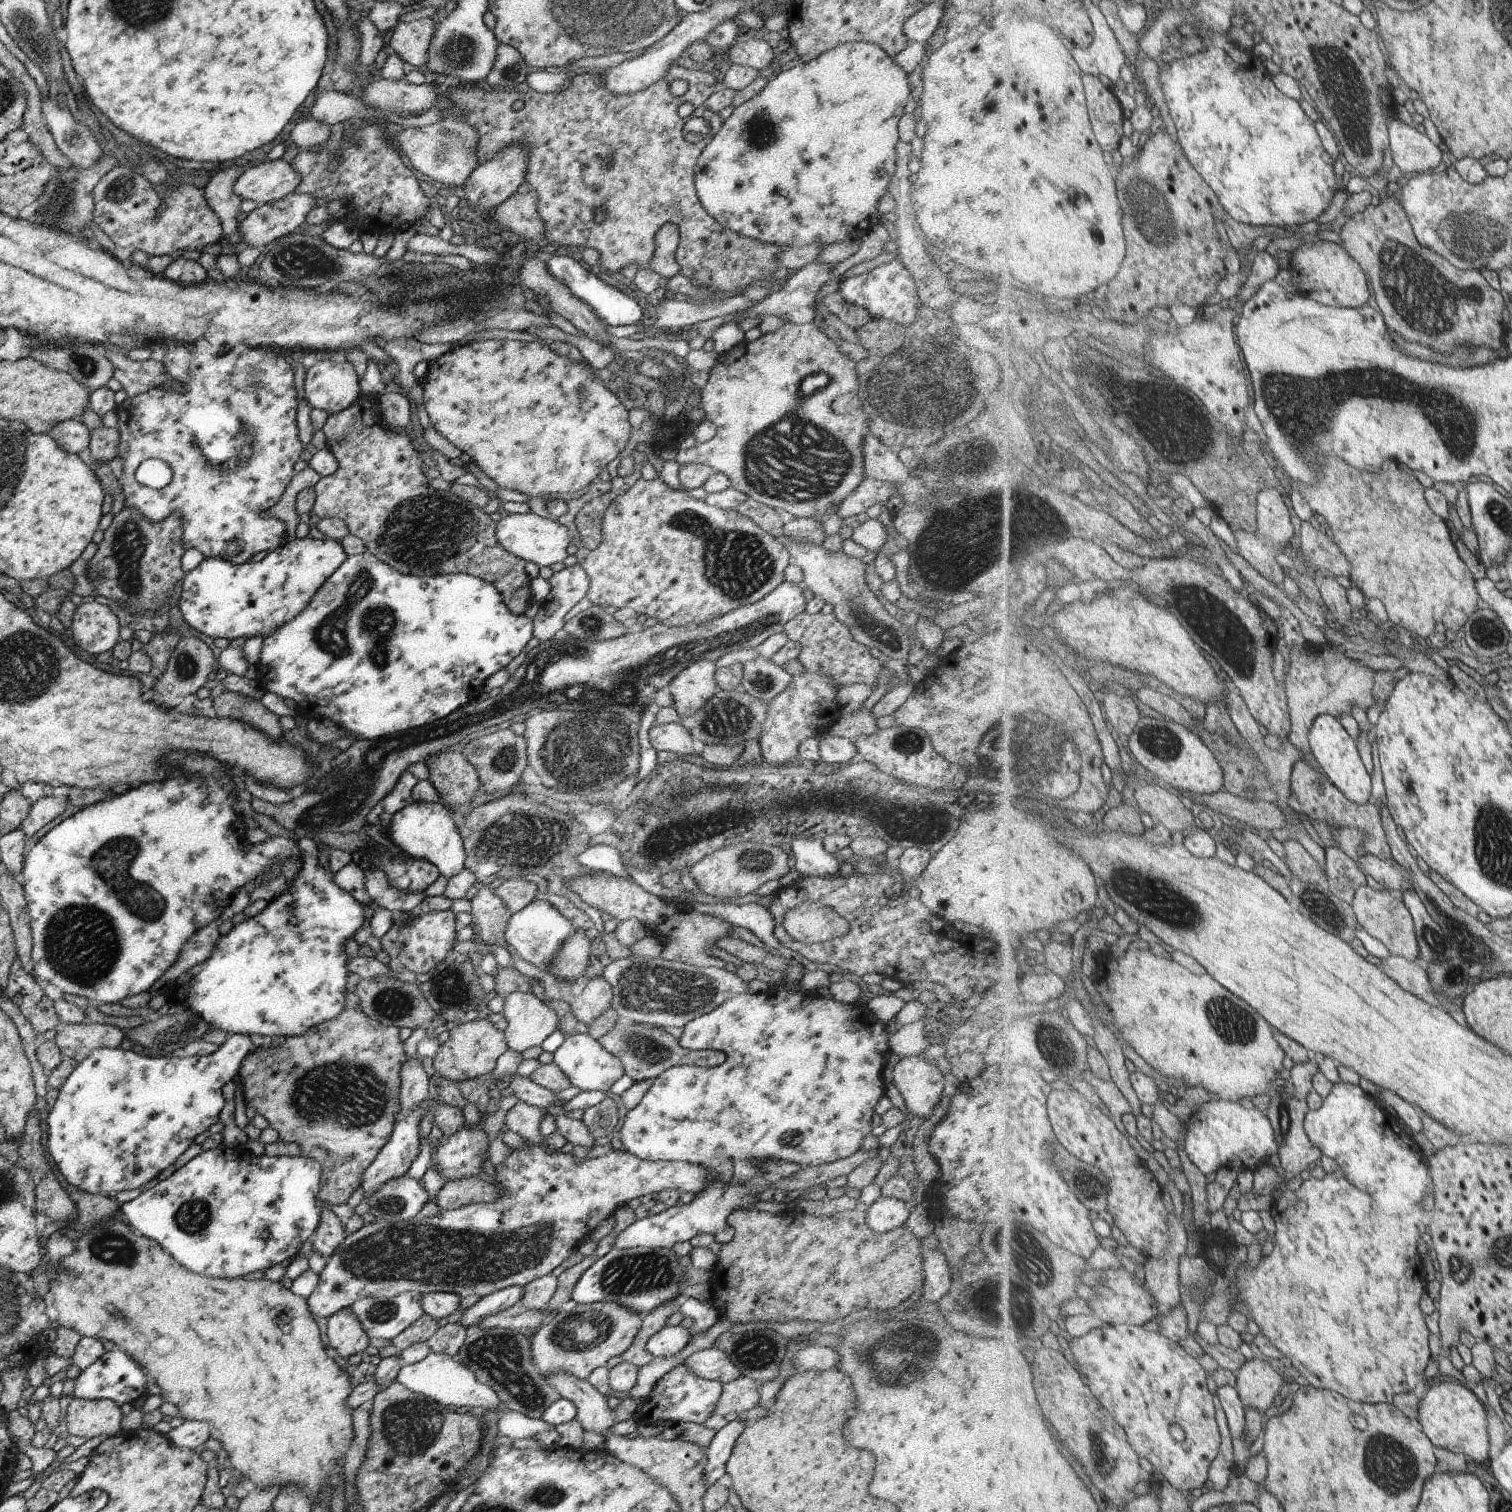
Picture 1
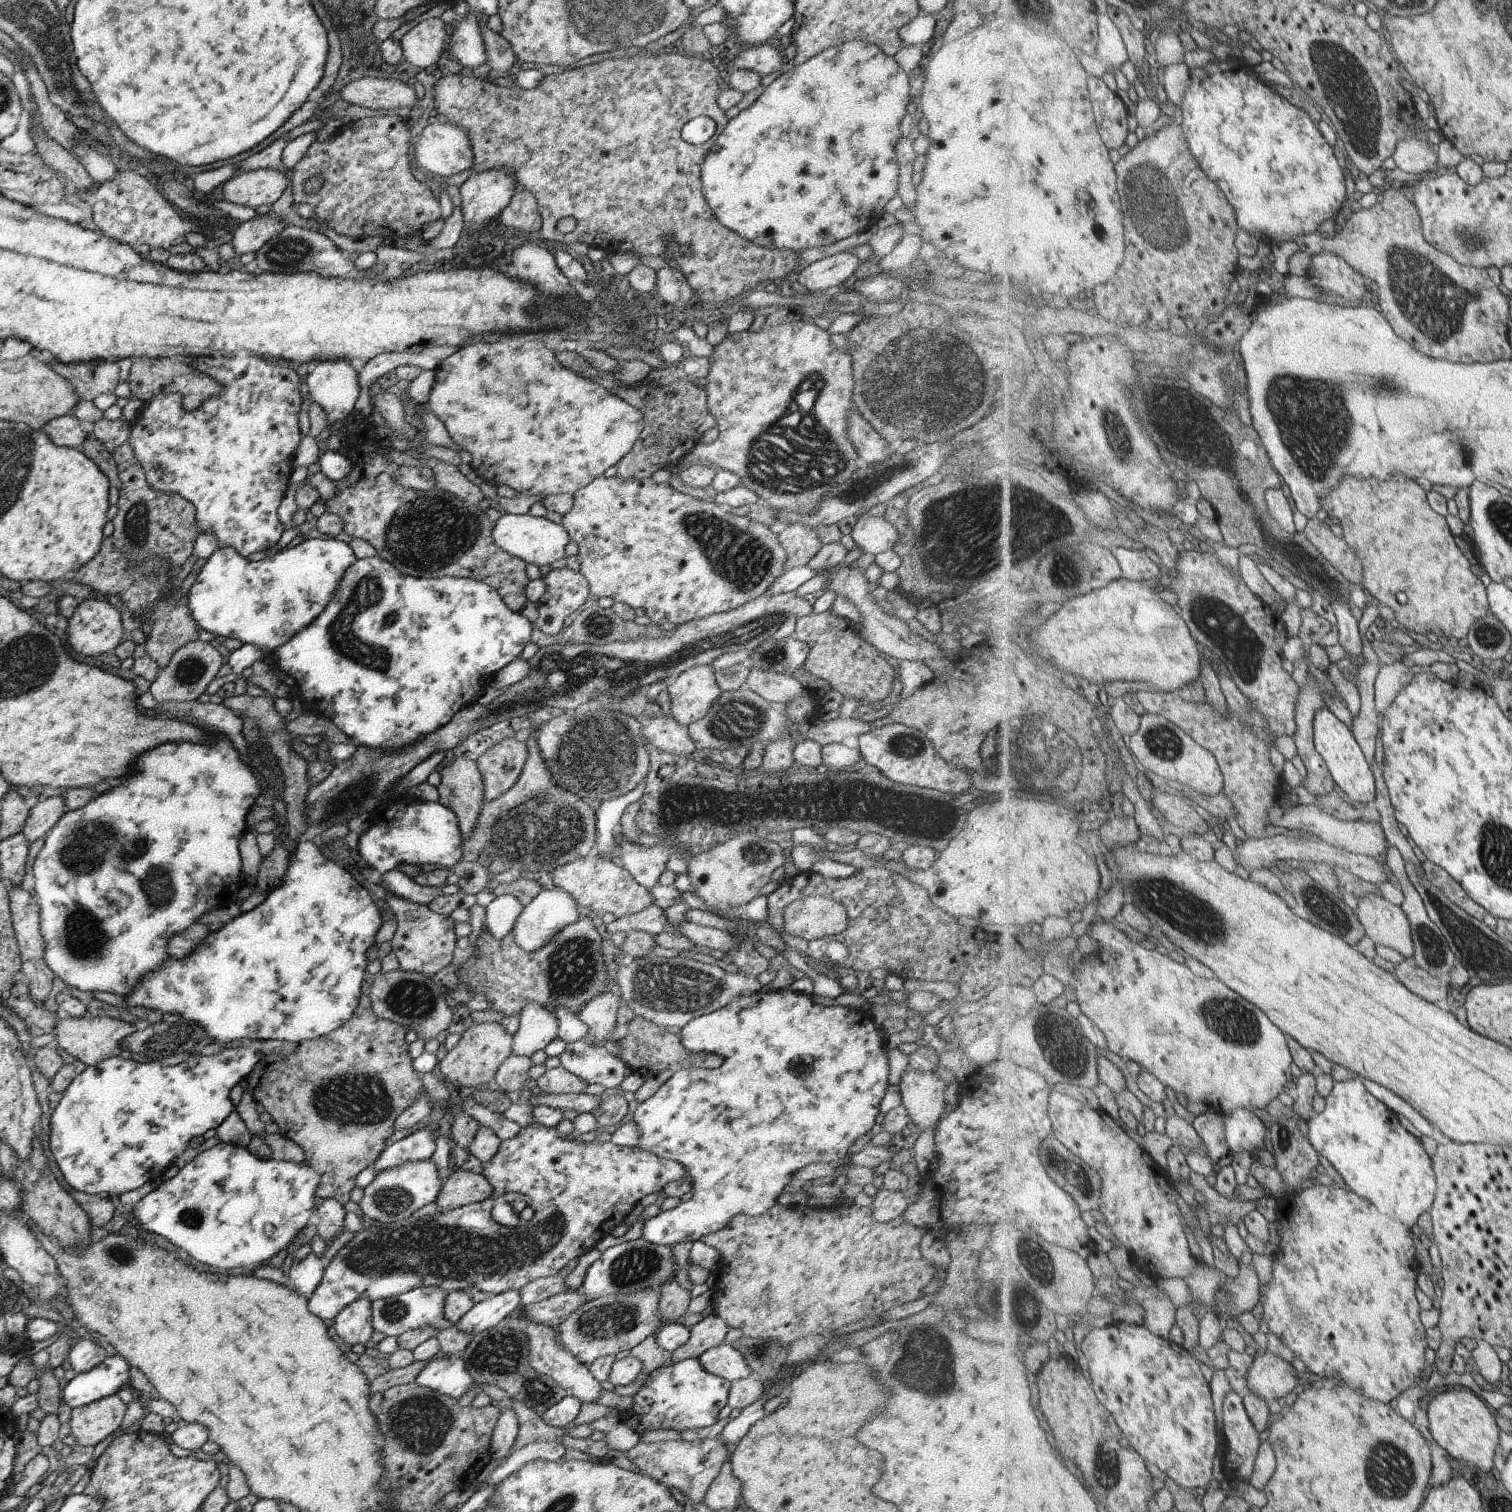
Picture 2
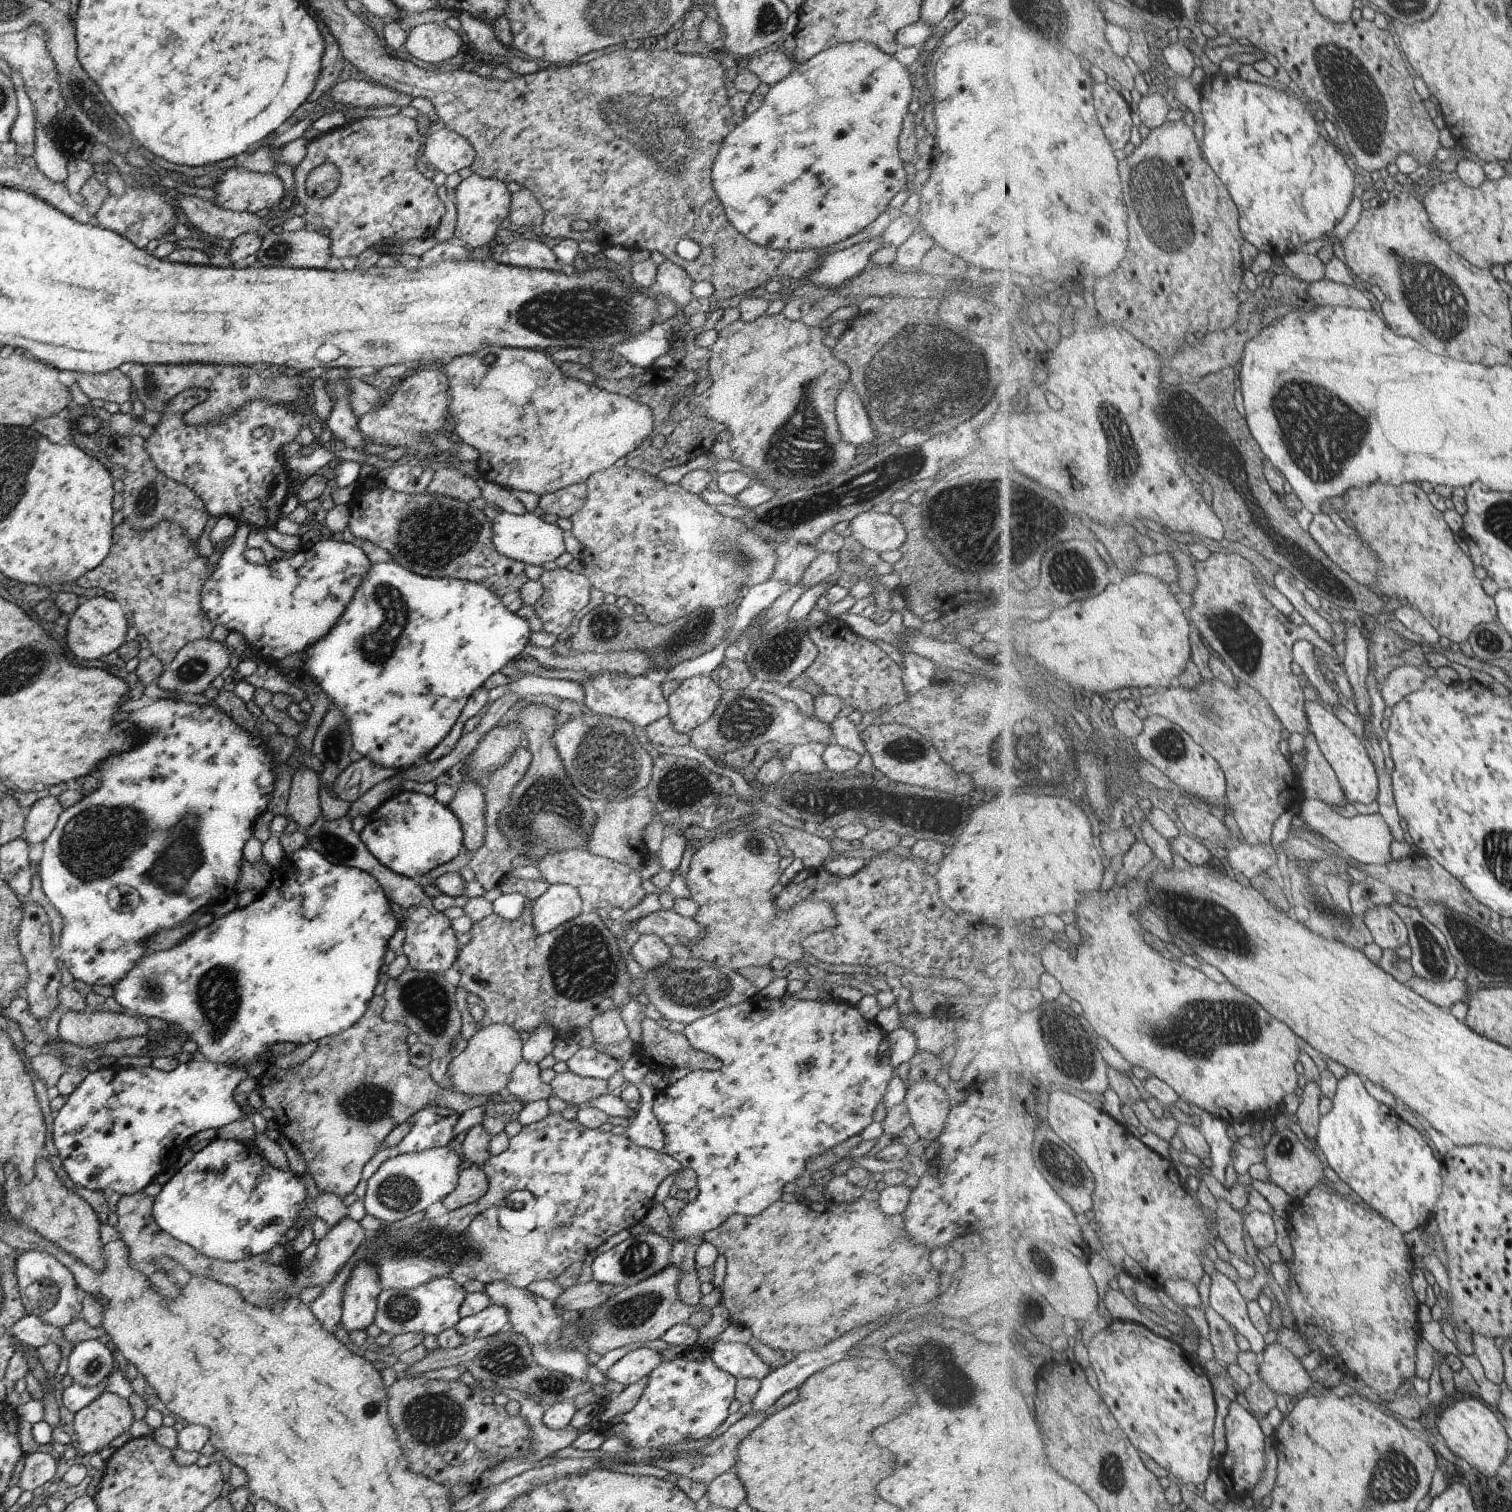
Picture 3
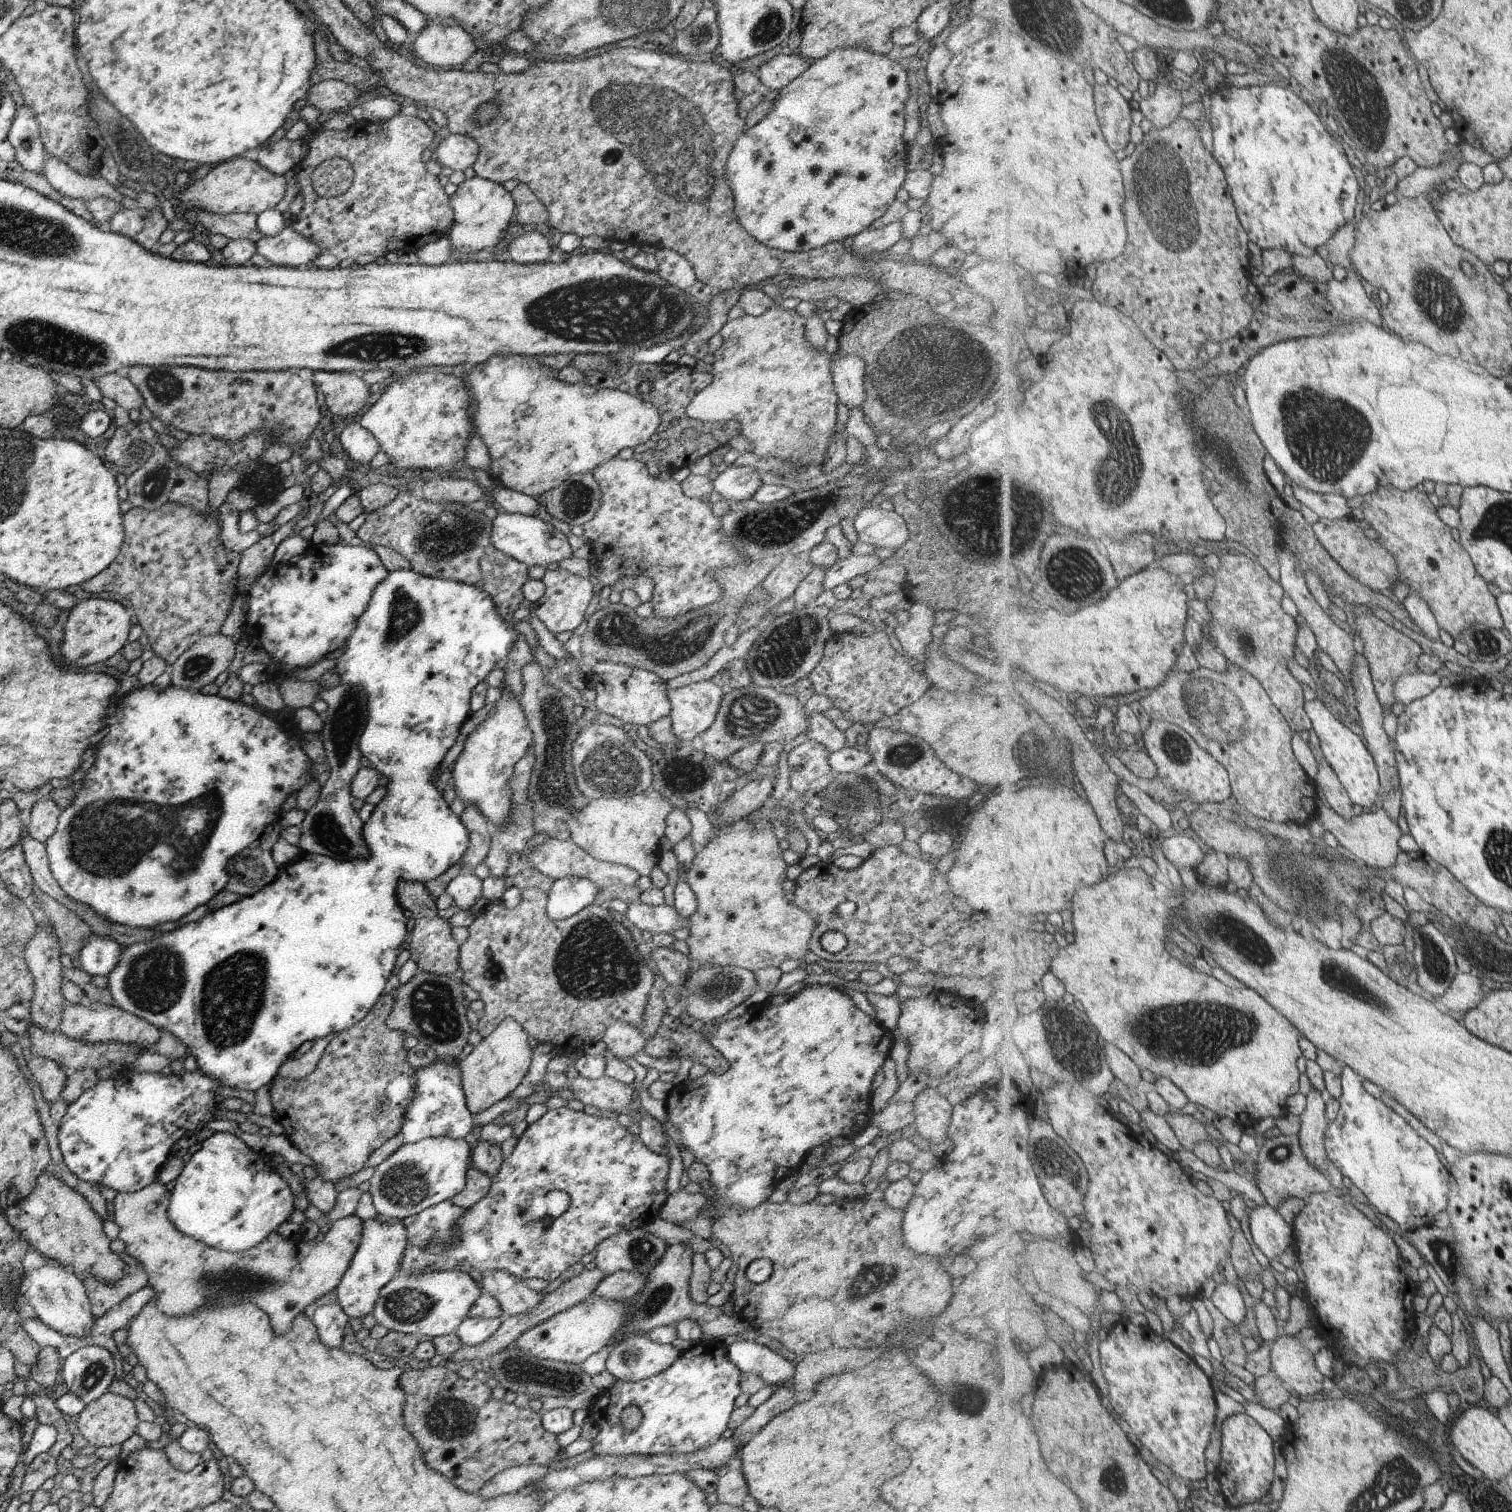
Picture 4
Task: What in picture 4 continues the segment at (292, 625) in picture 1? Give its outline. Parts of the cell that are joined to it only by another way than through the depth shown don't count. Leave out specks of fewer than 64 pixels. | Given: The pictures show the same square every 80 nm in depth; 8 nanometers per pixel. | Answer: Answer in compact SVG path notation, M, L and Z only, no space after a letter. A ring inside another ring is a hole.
M387 570L387 576L373 588L369 602L365 602L365 604L367 606L365 606L363 614L355 620L355 628L353 628L355 632L349 638L349 642L345 644L343 654L339 656L335 668L341 674L341 684L343 682L347 682L351 686L361 684L369 696L367 698L369 722L367 722L367 726L363 726L362 734L358 736L357 750L361 756L367 758L371 767L389 779L385 796L374 806L368 820L361 827L361 838L369 850L369 858L340 861L321 854L309 854L298 848L299 852L295 854L295 858L280 866L277 869L277 876L268 885L252 895L244 896L241 900L222 908L208 911L197 922L181 923L171 932L157 934L147 942L125 945L113 972L109 972L109 976L107 976L107 987L117 1008L145 1019L158 1030L171 1032L183 1044L184 1048L189 1050L189 1054L195 1059L199 1071L207 1074L207 1076L217 1078L222 1087L229 1086L229 1088L255 1093L263 1084L272 1081L271 1078L275 1076L277 1068L283 1062L295 1058L307 1044L317 1040L317 1038L347 1030L357 1024L369 1008L377 1002L377 998L383 994L383 986L385 986L387 977L395 967L395 958L397 958L399 948L401 948L405 934L408 932L405 915L401 906L397 904L397 898L395 898L395 888L397 888L399 880L401 883L405 880L405 882L419 882L421 884L427 880L436 881L439 874L443 874L449 866L459 862L467 844L469 844L463 823L449 809L441 794L437 792L431 782L431 774L433 774L435 767L441 765L447 750L457 742L460 727L470 714L469 700L473 688L485 680L493 668L502 666L505 662L512 643L519 634L513 629L515 622L499 614L491 596L485 594L483 590L461 582L422 576L411 570Z

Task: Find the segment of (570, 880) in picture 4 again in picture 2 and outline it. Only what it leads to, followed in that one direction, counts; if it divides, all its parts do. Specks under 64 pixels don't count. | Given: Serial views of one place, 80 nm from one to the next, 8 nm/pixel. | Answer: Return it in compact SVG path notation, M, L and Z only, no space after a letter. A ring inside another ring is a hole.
M557 887L551 888L551 890L541 889L539 894L521 910L521 914L517 916L517 920L513 922L509 932L511 932L513 942L521 950L535 952L541 946L545 946L553 938L553 934L557 934L557 932L561 932L567 926L575 923L581 913L582 911L576 907L574 899L565 890Z

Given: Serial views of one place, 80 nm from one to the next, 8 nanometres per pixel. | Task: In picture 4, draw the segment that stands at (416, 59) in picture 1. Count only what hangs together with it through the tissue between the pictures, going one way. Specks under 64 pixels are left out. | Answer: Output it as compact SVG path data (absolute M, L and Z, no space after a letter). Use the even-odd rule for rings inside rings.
M437 22L427 24L417 35L410 36L407 46L413 55L431 66L460 69L477 47L474 38L461 27L443 28Z

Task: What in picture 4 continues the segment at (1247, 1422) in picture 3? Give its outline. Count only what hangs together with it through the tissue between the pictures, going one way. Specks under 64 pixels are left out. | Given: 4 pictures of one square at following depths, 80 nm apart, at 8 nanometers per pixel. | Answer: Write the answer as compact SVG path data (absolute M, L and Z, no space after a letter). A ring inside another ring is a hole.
M1239 1413L1227 1417L1222 1426L1221 1460L1216 1478L1220 1482L1221 1494L1234 1507L1253 1506L1267 1502L1271 1484L1275 1480L1275 1444L1271 1436L1255 1418Z

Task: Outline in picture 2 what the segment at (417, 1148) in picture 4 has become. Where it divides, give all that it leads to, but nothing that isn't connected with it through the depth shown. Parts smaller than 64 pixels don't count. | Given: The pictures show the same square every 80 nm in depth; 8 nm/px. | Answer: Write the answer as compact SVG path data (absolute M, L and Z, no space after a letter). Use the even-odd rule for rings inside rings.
M429 1157L415 1162L403 1162L399 1166L377 1172L373 1180L363 1188L363 1197L358 1203L363 1217L381 1224L403 1222L416 1210L435 1201L441 1190L442 1180L437 1176L437 1166Z

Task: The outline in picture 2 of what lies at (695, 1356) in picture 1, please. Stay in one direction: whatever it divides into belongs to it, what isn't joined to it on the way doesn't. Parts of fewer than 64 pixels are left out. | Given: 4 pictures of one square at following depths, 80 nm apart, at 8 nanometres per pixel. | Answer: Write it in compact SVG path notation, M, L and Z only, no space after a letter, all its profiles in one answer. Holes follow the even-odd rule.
M719 1344L705 1350L697 1358L697 1362L709 1374L719 1376L729 1382L745 1379L751 1375L751 1370L745 1364L743 1356L727 1344Z

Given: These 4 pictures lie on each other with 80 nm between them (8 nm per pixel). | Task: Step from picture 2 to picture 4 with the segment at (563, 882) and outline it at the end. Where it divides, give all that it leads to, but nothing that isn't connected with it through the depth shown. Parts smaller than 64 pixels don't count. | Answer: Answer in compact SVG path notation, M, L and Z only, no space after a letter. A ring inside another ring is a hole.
M549 839L542 843L533 846L529 852L527 852L526 858L533 864L539 874L551 878L551 880L559 880L565 878L565 876L577 876L577 878L587 878L591 882L595 882L597 886L597 894L593 898L593 903L597 906L608 906L609 900L617 898L623 901L627 906L631 902L637 902L641 893L641 890L634 885L634 882L638 880L639 876L635 870L631 868L616 864L606 863L600 859L594 858L584 852L573 844L572 841L561 841L556 839Z

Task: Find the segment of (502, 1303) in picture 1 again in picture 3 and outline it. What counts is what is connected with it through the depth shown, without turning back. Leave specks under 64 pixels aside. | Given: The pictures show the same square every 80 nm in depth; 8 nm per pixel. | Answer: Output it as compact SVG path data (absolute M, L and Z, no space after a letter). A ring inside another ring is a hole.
M489 1302L481 1312L460 1318L459 1322L455 1324L454 1330L469 1342L489 1337L502 1331L507 1325L507 1310L503 1306Z

